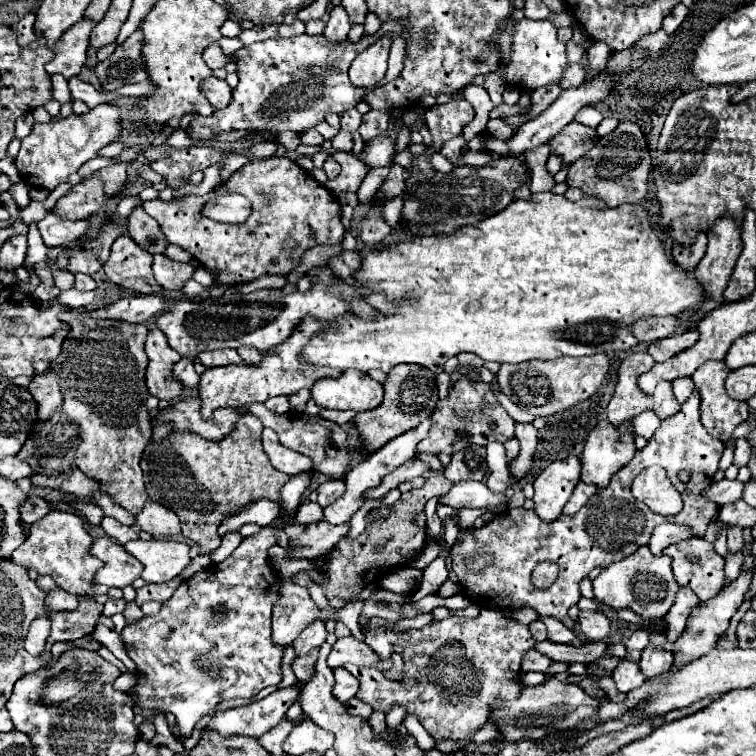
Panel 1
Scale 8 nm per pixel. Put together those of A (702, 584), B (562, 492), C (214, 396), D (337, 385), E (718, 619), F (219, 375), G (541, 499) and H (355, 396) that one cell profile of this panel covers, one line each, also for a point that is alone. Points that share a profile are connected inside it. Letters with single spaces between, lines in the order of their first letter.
A
B G
C F
D H
E

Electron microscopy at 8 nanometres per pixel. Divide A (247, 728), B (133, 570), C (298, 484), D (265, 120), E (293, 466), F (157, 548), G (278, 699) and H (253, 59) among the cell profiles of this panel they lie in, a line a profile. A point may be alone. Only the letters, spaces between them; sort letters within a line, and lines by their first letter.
A G
B
C
D H
E
F

